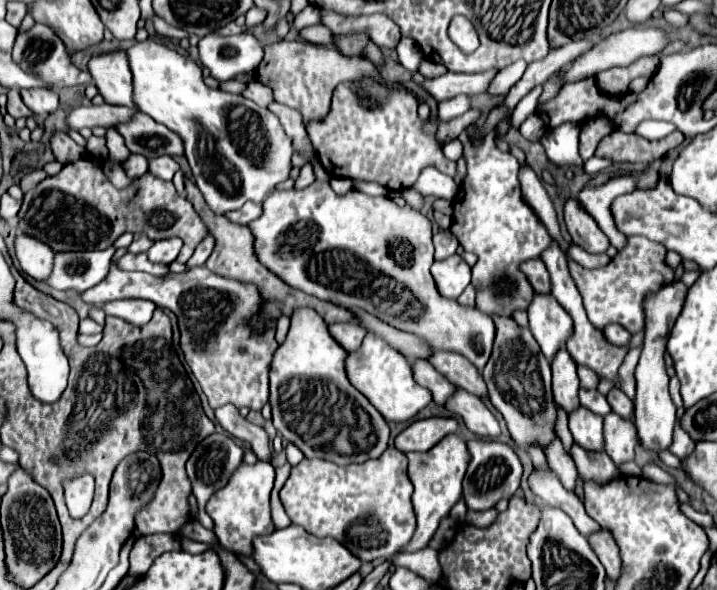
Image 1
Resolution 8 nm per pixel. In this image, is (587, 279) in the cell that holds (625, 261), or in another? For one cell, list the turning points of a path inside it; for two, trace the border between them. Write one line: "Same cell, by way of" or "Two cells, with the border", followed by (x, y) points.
Same cell, by way of (610, 276), (592, 282)

